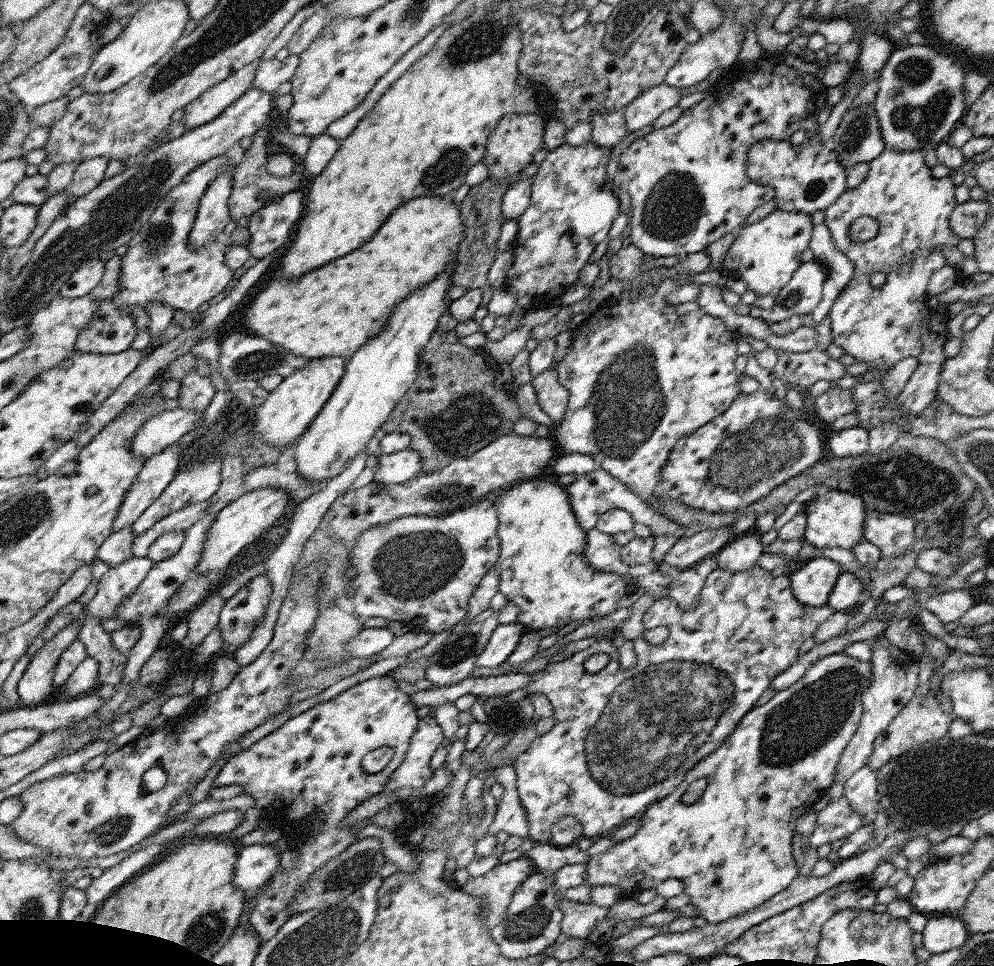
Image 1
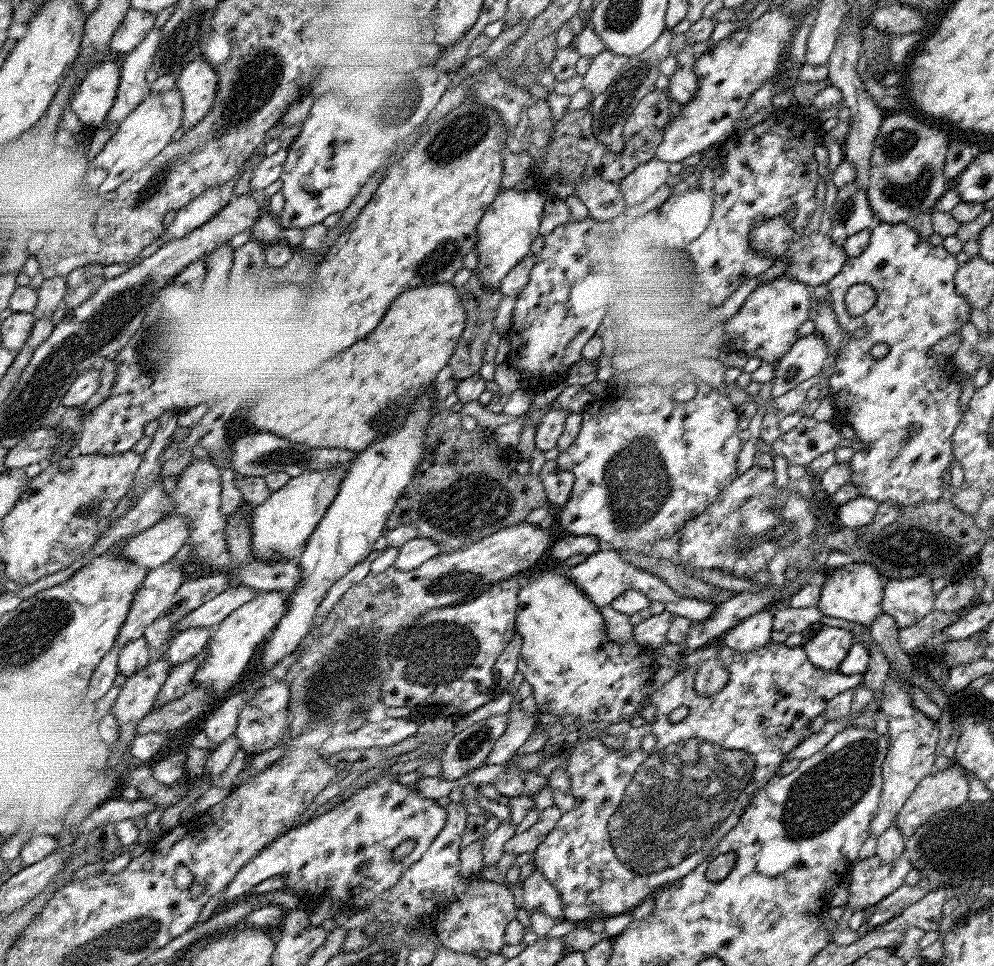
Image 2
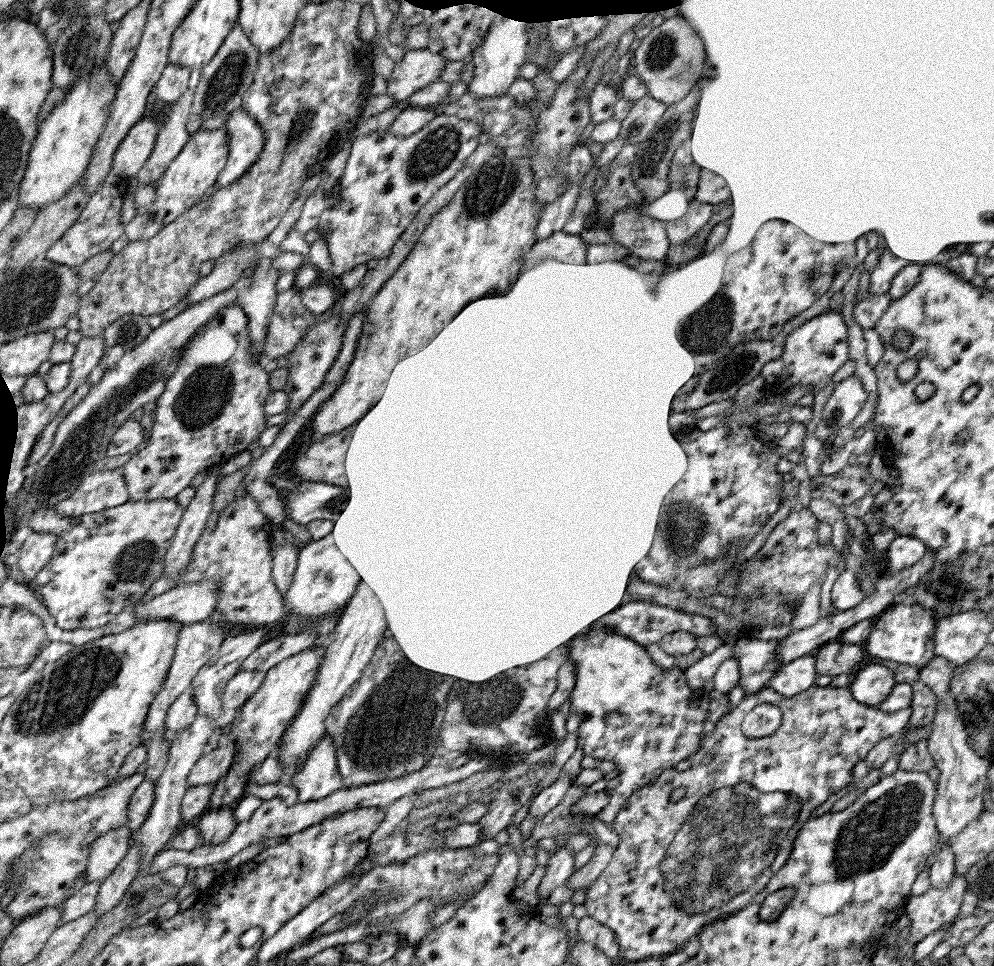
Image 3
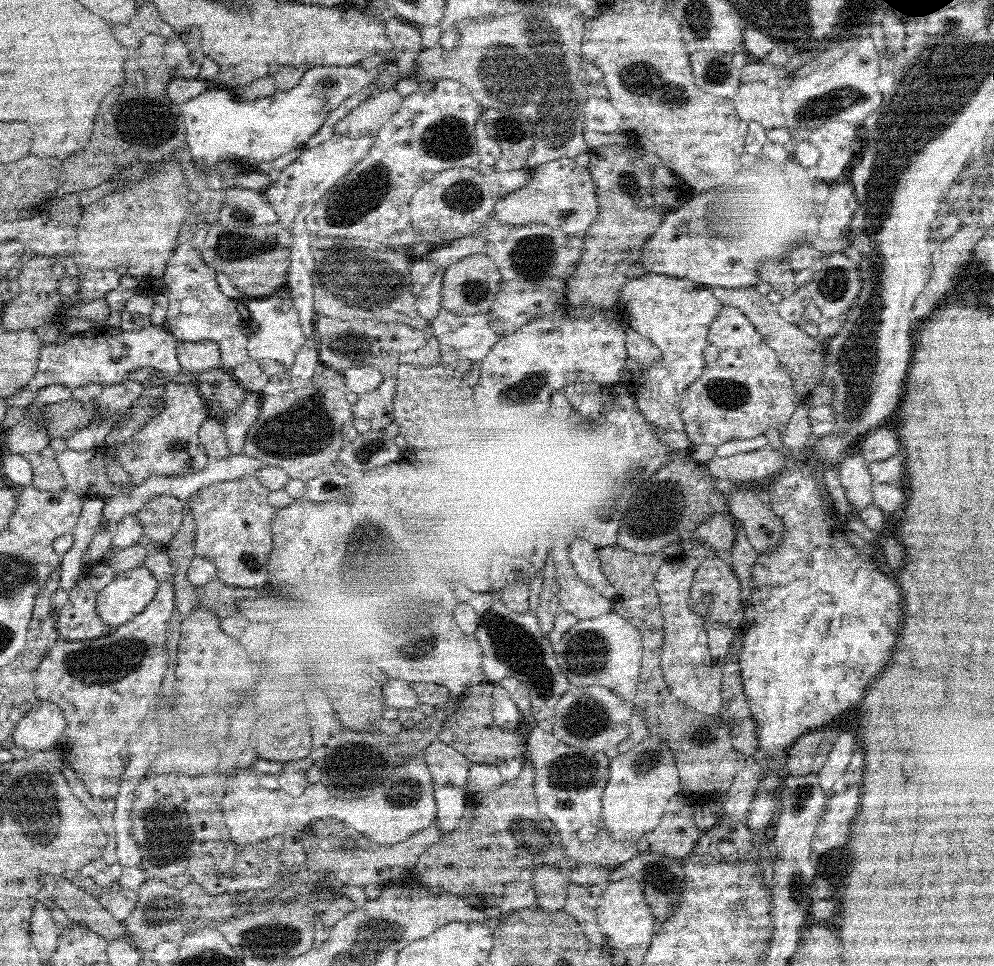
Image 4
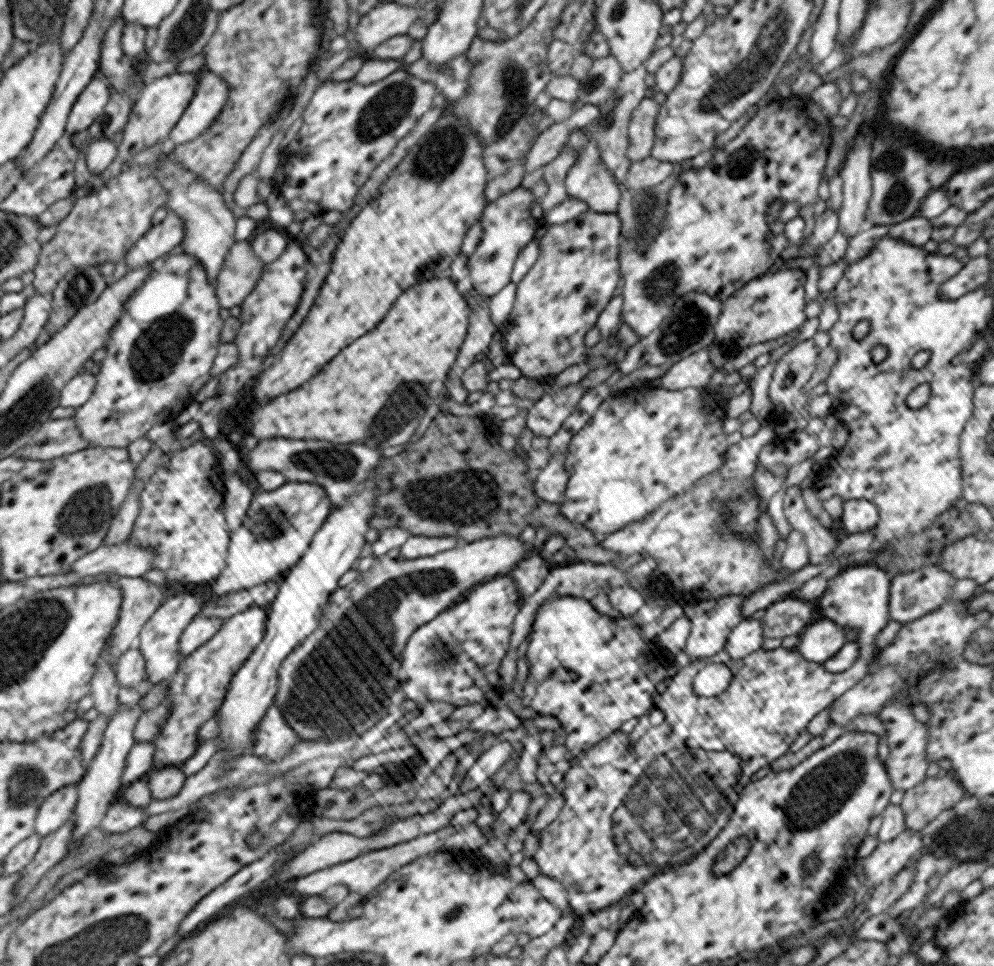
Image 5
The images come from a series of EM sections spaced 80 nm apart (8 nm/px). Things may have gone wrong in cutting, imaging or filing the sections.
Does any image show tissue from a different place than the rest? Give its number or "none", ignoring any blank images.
4

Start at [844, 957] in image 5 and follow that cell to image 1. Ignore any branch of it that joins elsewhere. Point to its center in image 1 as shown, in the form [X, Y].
[779, 953]

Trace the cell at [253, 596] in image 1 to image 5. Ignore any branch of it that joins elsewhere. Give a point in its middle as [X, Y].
[273, 740]

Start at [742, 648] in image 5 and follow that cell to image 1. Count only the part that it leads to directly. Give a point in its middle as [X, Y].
[744, 553]

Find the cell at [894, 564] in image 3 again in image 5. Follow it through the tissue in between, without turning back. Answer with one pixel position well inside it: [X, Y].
[858, 515]

